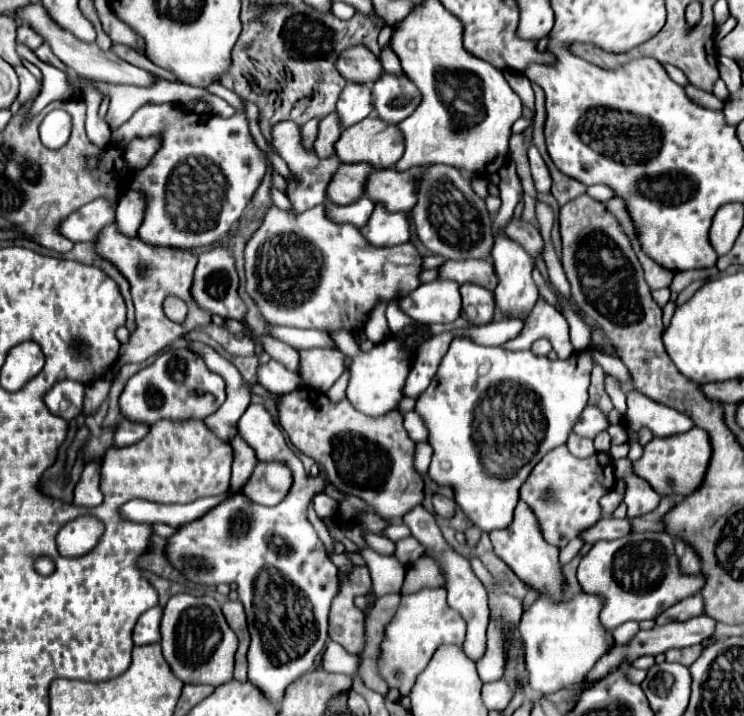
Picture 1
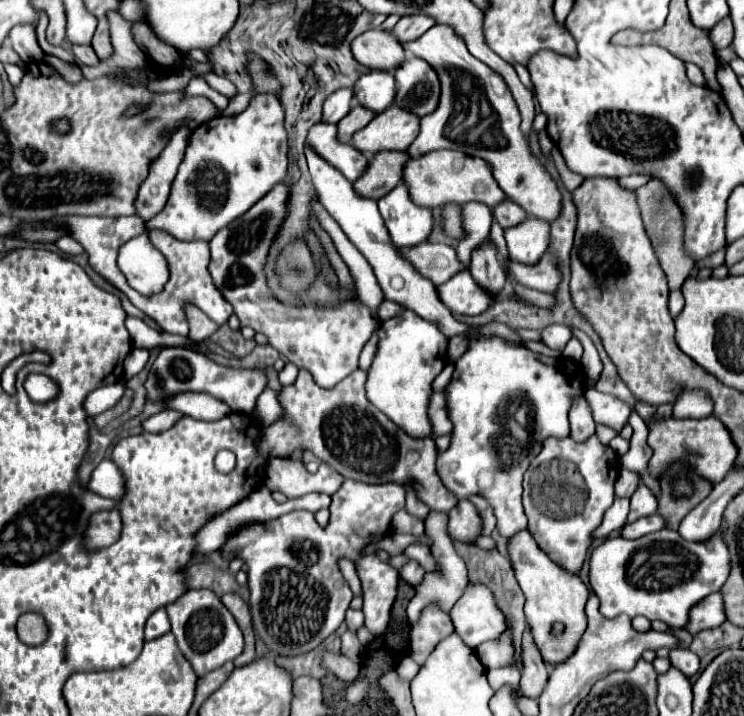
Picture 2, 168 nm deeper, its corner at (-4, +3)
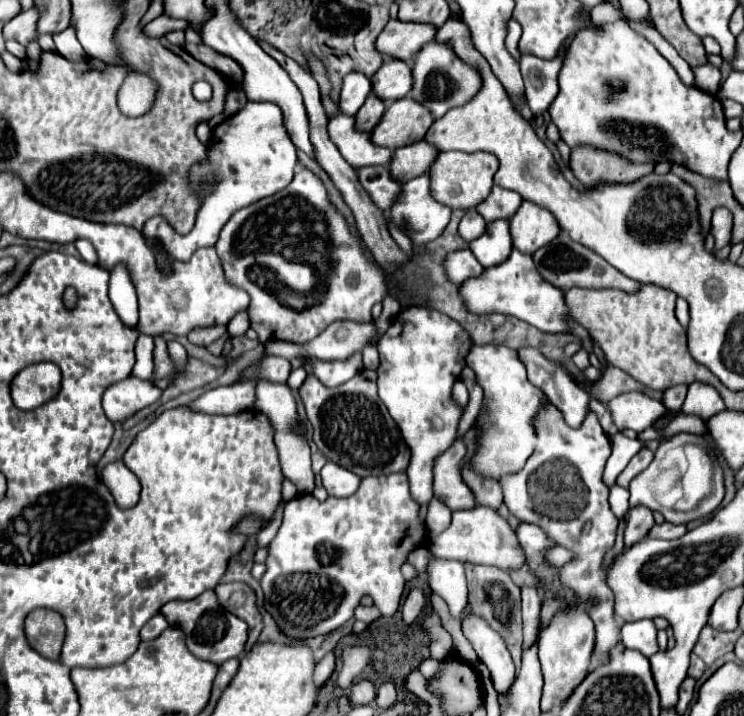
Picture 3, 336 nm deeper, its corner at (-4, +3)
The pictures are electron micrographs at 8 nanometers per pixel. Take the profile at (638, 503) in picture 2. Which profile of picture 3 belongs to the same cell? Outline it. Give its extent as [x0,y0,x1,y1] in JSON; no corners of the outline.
[624,506,654,548]

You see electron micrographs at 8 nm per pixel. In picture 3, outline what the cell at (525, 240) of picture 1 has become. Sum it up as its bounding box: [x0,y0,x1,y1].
[476,186,522,222]

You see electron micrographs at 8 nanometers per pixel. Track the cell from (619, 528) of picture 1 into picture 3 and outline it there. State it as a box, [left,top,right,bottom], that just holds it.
[650,522,688,540]

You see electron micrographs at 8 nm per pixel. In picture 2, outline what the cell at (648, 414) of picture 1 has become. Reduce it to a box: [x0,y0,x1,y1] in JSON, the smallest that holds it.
[672,390,712,418]

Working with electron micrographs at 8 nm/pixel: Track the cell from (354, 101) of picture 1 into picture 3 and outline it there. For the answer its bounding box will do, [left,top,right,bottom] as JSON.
[372,58,412,102]

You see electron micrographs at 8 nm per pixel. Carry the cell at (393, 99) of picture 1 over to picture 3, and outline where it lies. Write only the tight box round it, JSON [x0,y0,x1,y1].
[412,40,482,118]

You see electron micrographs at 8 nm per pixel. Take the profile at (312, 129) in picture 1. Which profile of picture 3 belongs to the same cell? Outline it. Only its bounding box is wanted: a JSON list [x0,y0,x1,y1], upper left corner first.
[340,72,372,116]

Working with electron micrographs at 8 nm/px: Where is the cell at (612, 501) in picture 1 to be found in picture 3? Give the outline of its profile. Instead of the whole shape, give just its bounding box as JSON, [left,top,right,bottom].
[616,448,654,488]

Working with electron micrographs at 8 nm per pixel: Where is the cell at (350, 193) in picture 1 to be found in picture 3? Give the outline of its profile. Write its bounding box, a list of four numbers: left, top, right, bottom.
[390,140,438,184]

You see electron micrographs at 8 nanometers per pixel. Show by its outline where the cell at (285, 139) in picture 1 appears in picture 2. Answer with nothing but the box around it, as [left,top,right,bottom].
[306,122,368,182]

